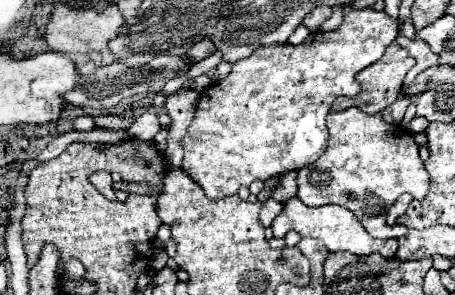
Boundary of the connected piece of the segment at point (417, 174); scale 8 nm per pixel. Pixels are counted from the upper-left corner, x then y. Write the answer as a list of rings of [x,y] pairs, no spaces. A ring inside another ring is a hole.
[[[346,108],[342,112],[330,112],[326,120],[330,140],[324,154],[310,166],[304,166],[298,172],[298,196],[306,206],[324,206],[324,204],[338,204],[348,208],[356,220],[364,226],[364,230],[374,238],[400,238],[408,232],[406,226],[388,226],[386,224],[386,212],[388,208],[402,196],[410,194],[416,200],[422,200],[428,194],[428,172],[424,168],[424,162],[418,156],[418,144],[414,142],[414,136],[398,126],[384,122],[382,114],[366,114],[360,108]]]

